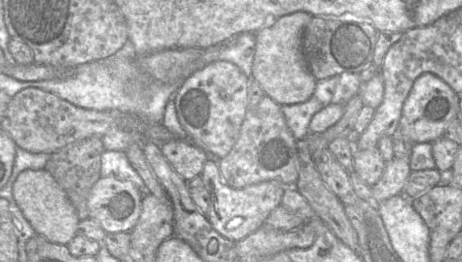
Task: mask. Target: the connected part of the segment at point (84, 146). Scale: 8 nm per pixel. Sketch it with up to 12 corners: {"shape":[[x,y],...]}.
{"shape":[[103,136],[69,144],[45,168],[66,192],[79,220],[101,178]]}

